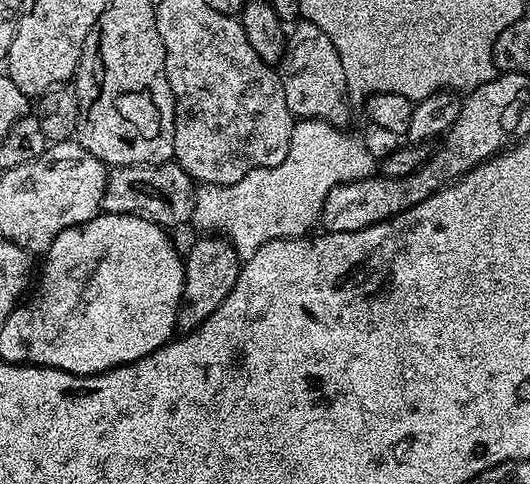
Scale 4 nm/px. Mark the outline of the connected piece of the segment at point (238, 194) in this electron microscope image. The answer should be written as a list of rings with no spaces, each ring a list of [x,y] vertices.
[[[301,119],[294,124],[291,131],[291,147],[287,147],[287,159],[275,167],[263,167],[255,171],[247,171],[239,183],[230,185],[202,185],[196,186],[192,223],[198,230],[206,234],[220,234],[226,241],[233,244],[233,250],[238,257],[244,259],[255,255],[263,243],[271,243],[275,239],[288,237],[303,237],[312,234],[318,228],[323,203],[327,195],[335,187],[343,183],[358,181],[364,177],[372,177],[375,173],[375,159],[367,150],[365,144],[356,136],[345,133],[344,128],[331,125],[327,121]]]

